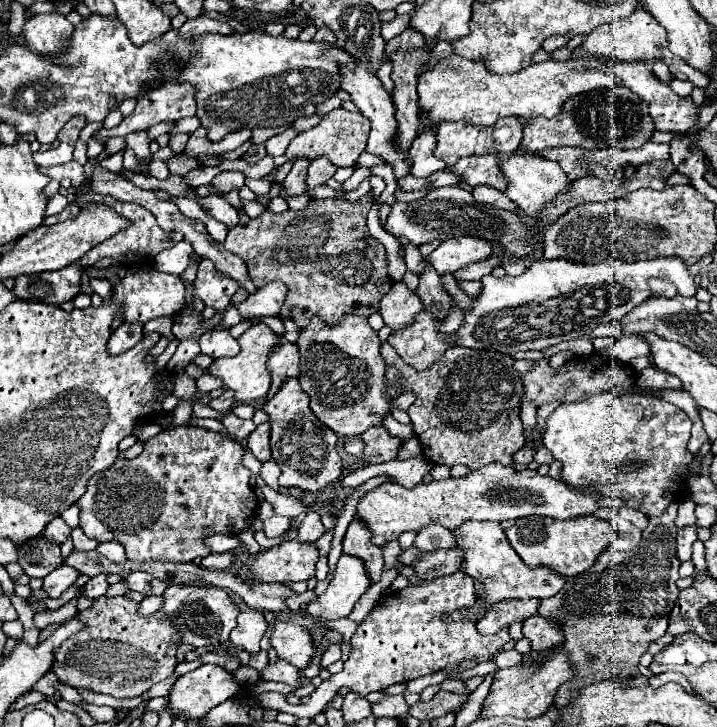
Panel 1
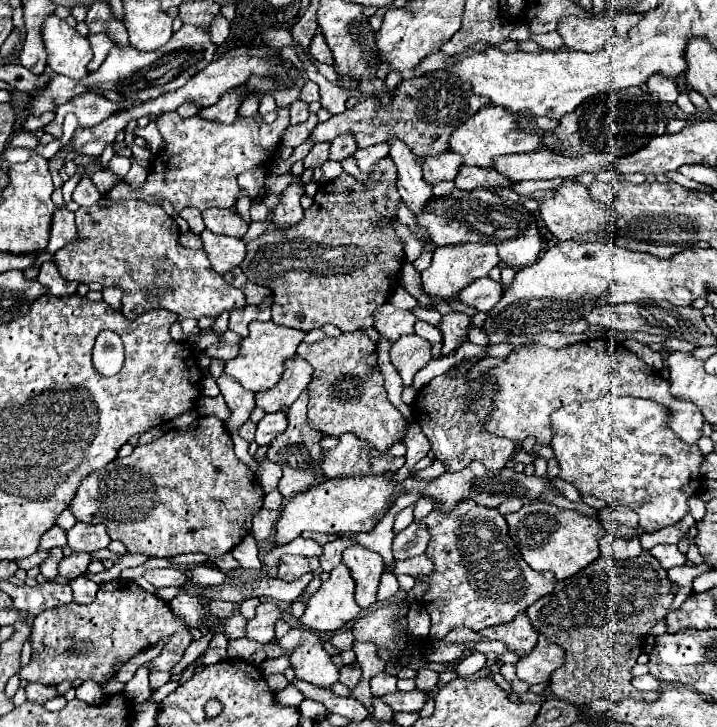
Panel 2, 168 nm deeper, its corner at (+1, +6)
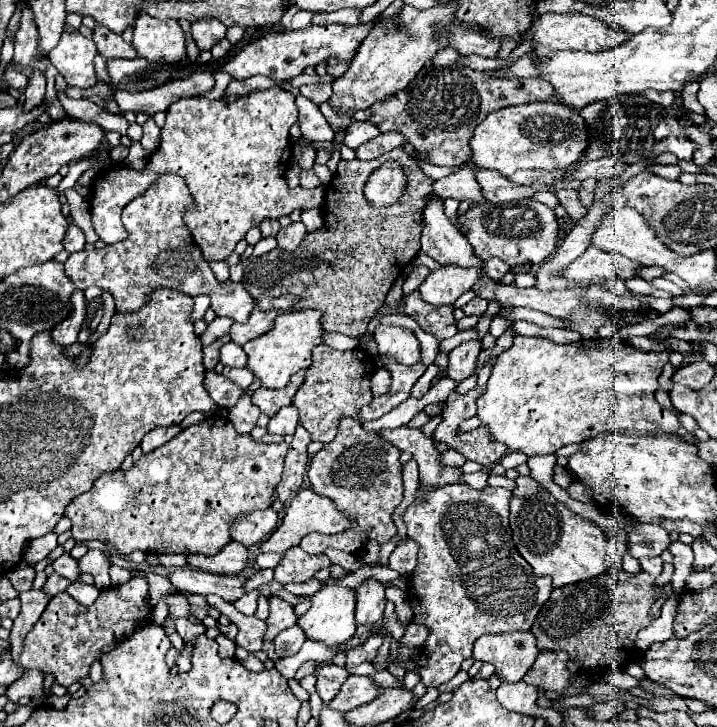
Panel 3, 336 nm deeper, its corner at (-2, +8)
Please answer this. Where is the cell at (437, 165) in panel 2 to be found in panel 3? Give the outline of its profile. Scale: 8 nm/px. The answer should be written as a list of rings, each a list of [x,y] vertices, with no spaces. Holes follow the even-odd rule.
[[[469,164],[469,166],[461,166],[459,172],[447,176],[447,178],[441,178],[441,180],[435,180],[433,184],[435,188],[435,194],[437,196],[443,196],[445,198],[455,198],[459,202],[467,200],[469,206],[475,206],[475,204],[483,204],[483,194],[481,194],[481,188],[475,180],[475,168]]]

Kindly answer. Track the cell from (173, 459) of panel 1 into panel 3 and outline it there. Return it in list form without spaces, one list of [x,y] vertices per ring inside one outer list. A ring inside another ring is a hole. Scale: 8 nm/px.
[[[215,414],[211,418],[205,418],[201,424],[195,424],[195,426],[189,426],[185,430],[181,430],[179,436],[175,436],[171,442],[163,444],[161,448],[157,448],[155,452],[147,454],[141,458],[139,464],[135,464],[129,472],[123,472],[123,470],[115,470],[115,472],[109,472],[107,476],[101,476],[99,480],[95,480],[93,488],[85,494],[79,494],[75,500],[71,500],[71,504],[65,508],[65,516],[73,522],[73,538],[75,540],[99,540],[103,544],[109,544],[113,546],[121,556],[127,556],[135,550],[143,550],[147,554],[205,554],[205,556],[213,556],[217,554],[227,542],[231,542],[231,536],[229,536],[229,524],[241,516],[241,514],[247,514],[247,512],[253,512],[253,510],[265,510],[271,502],[271,496],[275,492],[275,486],[279,484],[281,480],[281,472],[283,472],[283,458],[287,454],[287,442],[281,442],[281,444],[261,444],[261,442],[255,442],[249,434],[241,436],[235,432],[235,426]]]

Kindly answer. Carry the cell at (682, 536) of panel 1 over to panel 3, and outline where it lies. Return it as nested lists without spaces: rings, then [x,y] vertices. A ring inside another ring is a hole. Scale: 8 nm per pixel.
[[[641,558],[639,564],[641,564],[641,570],[651,574],[653,578],[657,578],[663,570],[663,560],[661,558]]]

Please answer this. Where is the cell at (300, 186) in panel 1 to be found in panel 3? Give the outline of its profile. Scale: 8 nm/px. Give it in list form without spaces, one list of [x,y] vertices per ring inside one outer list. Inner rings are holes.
[[[295,222],[287,228],[283,228],[279,234],[277,234],[277,242],[279,242],[279,248],[285,250],[285,252],[295,252],[295,248],[301,244],[303,236],[305,236],[305,226],[301,222]]]

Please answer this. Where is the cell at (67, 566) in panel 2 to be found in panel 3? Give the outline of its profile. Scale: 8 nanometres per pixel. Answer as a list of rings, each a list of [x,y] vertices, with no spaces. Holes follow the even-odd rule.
[[[89,550],[81,560],[79,560],[81,572],[89,572],[95,578],[95,584],[99,590],[109,588],[109,568],[111,562],[101,550]]]

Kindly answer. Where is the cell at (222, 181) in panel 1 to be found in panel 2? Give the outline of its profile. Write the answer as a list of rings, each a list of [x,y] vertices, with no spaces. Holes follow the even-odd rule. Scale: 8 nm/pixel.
[[[288,108],[278,110],[278,118],[272,124],[262,122],[258,116],[238,116],[234,124],[220,124],[208,122],[200,116],[180,118],[176,112],[168,112],[156,118],[156,126],[166,140],[166,150],[156,154],[148,182],[140,190],[128,190],[128,184],[120,182],[110,190],[110,198],[136,198],[144,202],[166,198],[176,206],[176,212],[184,206],[196,206],[200,210],[210,206],[234,208],[238,198],[238,174],[258,166],[260,162],[268,164],[276,158],[282,134],[288,128]]]

